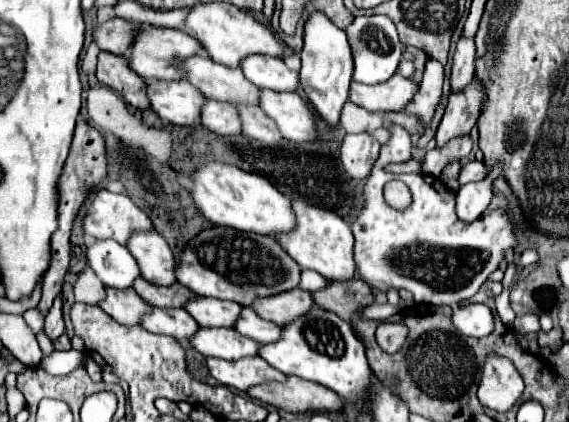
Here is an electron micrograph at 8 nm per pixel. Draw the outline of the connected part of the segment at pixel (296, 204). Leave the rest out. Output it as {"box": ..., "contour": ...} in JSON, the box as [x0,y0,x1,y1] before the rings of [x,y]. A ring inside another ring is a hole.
{"box":[273,200,355,280],"contour":[[[291,200],[293,212],[297,218],[297,226],[289,234],[273,234],[277,244],[289,252],[289,256],[303,268],[315,270],[327,280],[353,280],[355,278],[355,262],[353,262],[353,234],[345,220],[329,210],[321,210],[319,206],[305,204],[303,200]]]}

